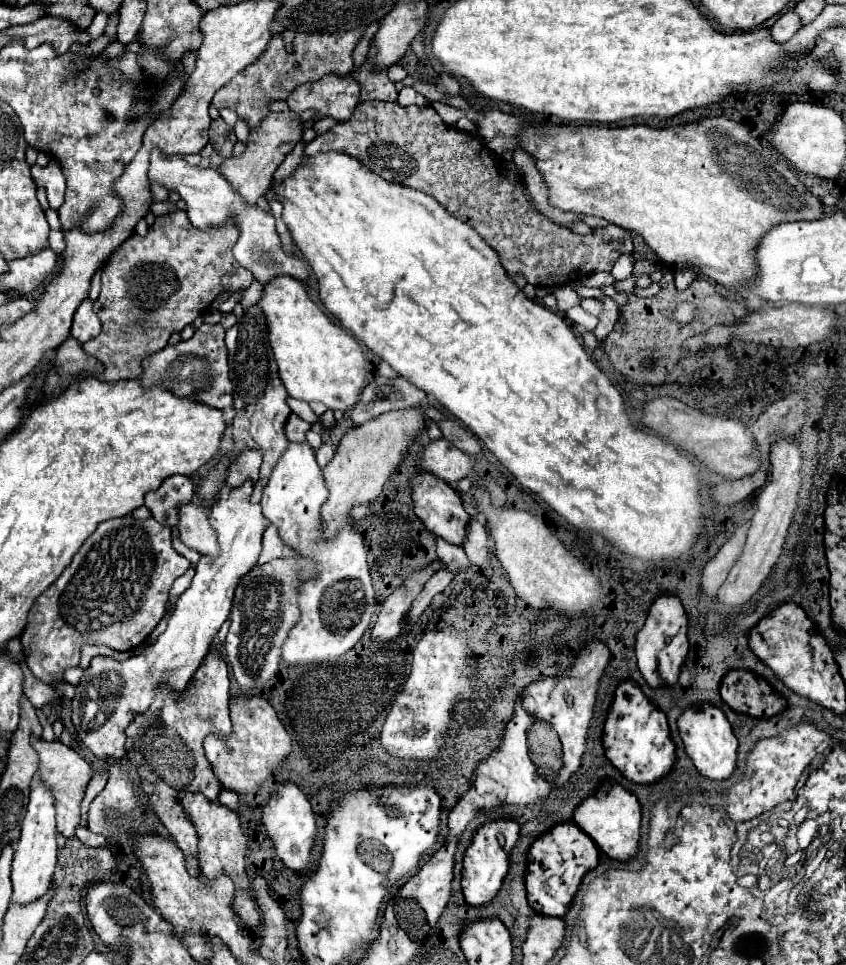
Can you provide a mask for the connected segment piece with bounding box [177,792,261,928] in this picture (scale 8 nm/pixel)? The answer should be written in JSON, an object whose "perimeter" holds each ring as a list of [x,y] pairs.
{"perimeter":[[[181,792],[179,794],[179,804],[185,810],[185,816],[189,818],[189,822],[193,822],[197,834],[199,834],[199,852],[197,852],[197,860],[199,860],[199,868],[201,872],[205,872],[207,878],[215,878],[219,874],[227,874],[229,878],[233,878],[235,882],[235,894],[233,894],[233,910],[235,914],[243,920],[245,926],[249,928],[257,928],[261,922],[257,904],[253,900],[253,896],[249,896],[249,876],[245,876],[245,852],[247,852],[247,838],[241,834],[241,826],[239,826],[239,818],[233,810],[229,810],[227,806],[219,804],[219,802],[211,802],[209,798],[205,798],[199,792]]]}

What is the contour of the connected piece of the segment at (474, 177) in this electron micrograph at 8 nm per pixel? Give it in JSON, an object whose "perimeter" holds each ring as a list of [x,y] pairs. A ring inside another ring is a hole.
{"perimeter":[[[363,102],[359,108],[353,112],[353,116],[345,122],[337,122],[329,132],[317,136],[313,142],[305,146],[303,156],[317,156],[319,152],[345,152],[355,158],[359,158],[363,164],[367,164],[373,172],[383,176],[385,180],[393,180],[403,186],[411,186],[415,190],[423,190],[425,194],[433,196],[439,204],[447,206],[449,214],[459,216],[463,222],[467,222],[471,228],[475,228],[481,238],[493,246],[493,250],[499,254],[503,268],[515,276],[523,274],[529,284],[541,286],[545,290],[551,288],[561,288],[561,286],[573,286],[575,282],[587,280],[595,272],[609,272],[615,264],[615,260],[623,254],[633,252],[631,236],[627,230],[617,228],[613,224],[593,230],[587,236],[577,236],[569,228],[563,228],[537,210],[531,208],[531,204],[525,198],[525,186],[521,184],[511,184],[499,168],[499,162],[485,142],[477,136],[471,136],[467,132],[455,130],[447,124],[443,124],[441,116],[431,108],[431,106],[399,106],[397,102]]]}

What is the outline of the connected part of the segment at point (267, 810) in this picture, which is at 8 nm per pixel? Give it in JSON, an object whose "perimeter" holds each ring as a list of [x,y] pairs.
{"perimeter":[[[285,782],[279,786],[277,794],[267,798],[265,806],[263,806],[263,816],[261,822],[267,830],[267,836],[271,838],[277,856],[281,858],[281,862],[291,868],[291,870],[305,870],[311,858],[311,846],[317,834],[317,824],[315,824],[315,816],[311,810],[311,804],[307,800],[307,796],[293,784],[293,782]]]}

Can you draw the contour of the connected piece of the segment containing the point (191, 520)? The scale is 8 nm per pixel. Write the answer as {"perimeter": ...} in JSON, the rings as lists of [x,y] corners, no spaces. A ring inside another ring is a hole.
{"perimeter":[[[187,502],[187,504],[177,506],[177,514],[179,514],[177,530],[179,530],[181,540],[189,548],[195,548],[199,554],[215,556],[217,538],[209,524],[207,512],[201,506],[195,506],[195,502]]]}

